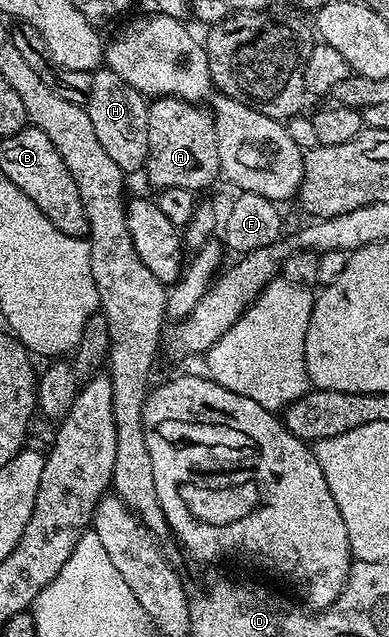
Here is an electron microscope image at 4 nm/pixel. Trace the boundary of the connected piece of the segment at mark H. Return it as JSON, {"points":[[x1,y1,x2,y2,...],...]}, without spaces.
{"points":[[102,67,93,73,91,79,91,95,87,99,85,109,89,112,91,124,95,127,95,136,99,139,103,151,111,155,111,160,121,168,121,172,126,175,132,175,133,172,144,170,145,160,149,152,147,151,147,111,149,110,149,101,145,94,140,93,131,83,119,79,115,71,107,67]]}

